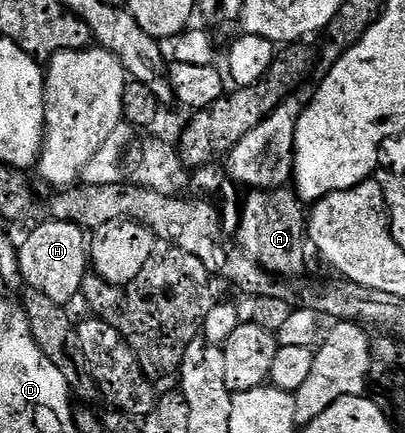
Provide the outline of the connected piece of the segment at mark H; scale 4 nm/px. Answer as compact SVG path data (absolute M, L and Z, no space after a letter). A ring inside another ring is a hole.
M46 220L18 247L19 267L24 283L62 304L70 304L80 297L83 282L89 275L91 248L88 231L72 222Z

